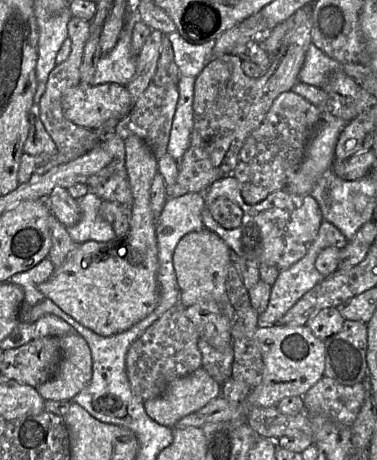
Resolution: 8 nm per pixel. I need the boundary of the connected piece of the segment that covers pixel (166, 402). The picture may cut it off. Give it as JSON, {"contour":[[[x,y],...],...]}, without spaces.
{"contour":[[[201,367],[171,381],[161,396],[144,401],[143,405],[153,421],[174,428],[180,419],[220,396],[221,386]]]}

